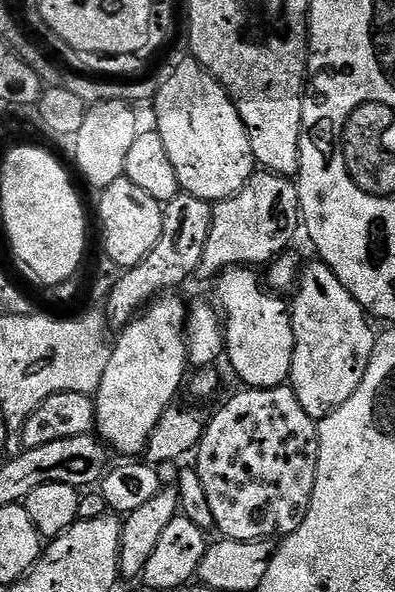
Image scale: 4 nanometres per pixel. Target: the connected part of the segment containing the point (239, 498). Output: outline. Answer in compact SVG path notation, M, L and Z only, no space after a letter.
M288 385L267 388L266 390L242 389L242 394L237 394L214 418L208 419L205 434L195 451L195 467L203 482L203 489L207 494L208 506L211 507L211 514L214 516L214 524L221 538L230 538L240 542L250 542L260 538L280 540L285 535L295 532L299 524L307 516L307 508L311 504L311 492L315 492L315 472L319 464L319 436L317 435L317 422L307 412L303 412L303 404L299 404L299 396Z

